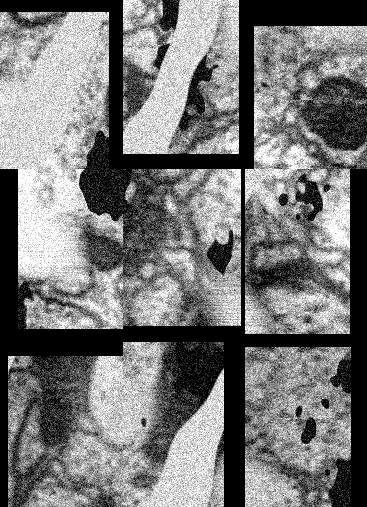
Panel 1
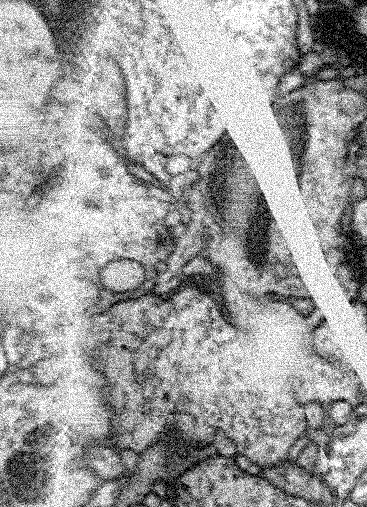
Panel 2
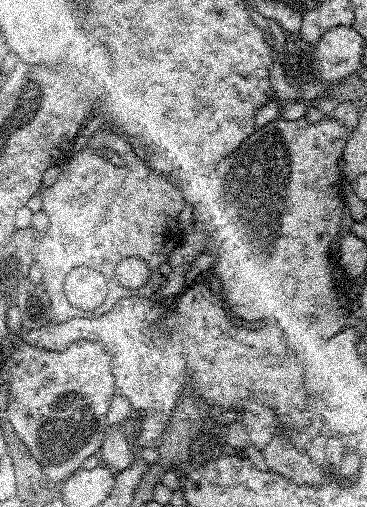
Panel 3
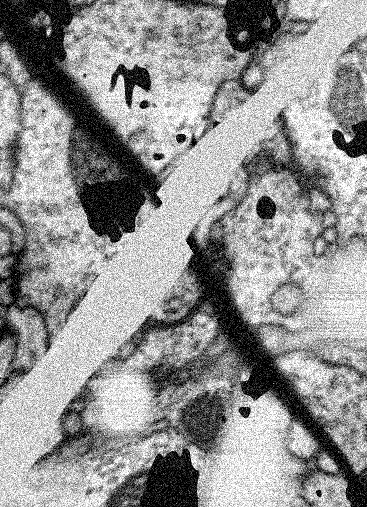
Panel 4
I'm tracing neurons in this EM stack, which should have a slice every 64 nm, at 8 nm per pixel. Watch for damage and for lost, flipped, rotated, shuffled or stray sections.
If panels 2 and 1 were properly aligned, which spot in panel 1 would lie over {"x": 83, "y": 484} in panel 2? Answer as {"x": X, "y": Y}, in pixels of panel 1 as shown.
{"x": 293, "y": 160}

